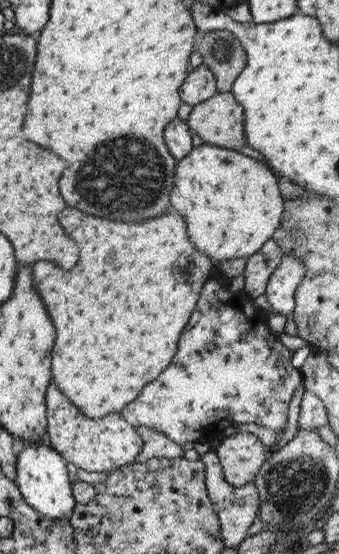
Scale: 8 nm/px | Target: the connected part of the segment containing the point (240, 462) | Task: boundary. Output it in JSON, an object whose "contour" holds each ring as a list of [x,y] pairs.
{"contour":[[[236,433],[221,438],[215,456],[224,480],[234,487],[251,483],[267,457],[266,449],[254,434]]]}

